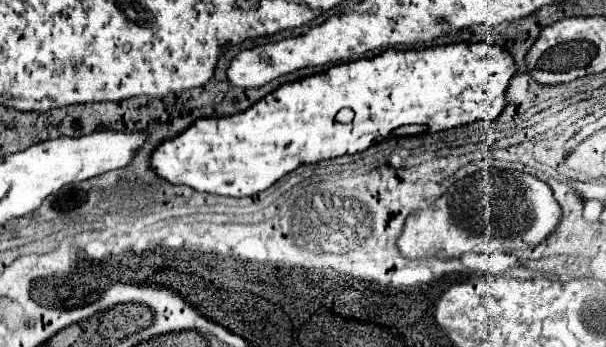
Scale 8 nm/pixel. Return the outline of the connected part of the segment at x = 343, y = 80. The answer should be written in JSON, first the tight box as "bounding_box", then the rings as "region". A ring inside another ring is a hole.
{"bounding_box":[151,44,515,196],"region":[[[449,44],[449,46],[435,46],[435,48],[425,48],[425,50],[417,50],[417,52],[401,52],[401,50],[387,50],[381,56],[375,56],[371,60],[357,60],[351,64],[341,64],[341,66],[333,66],[327,72],[319,72],[289,84],[279,86],[277,90],[273,90],[271,94],[267,94],[265,98],[261,98],[257,104],[253,104],[251,108],[247,108],[245,112],[233,114],[233,116],[223,116],[223,118],[199,118],[195,120],[185,132],[163,140],[151,154],[151,170],[153,174],[157,174],[159,178],[171,182],[171,184],[185,184],[197,192],[209,192],[209,194],[221,194],[221,196],[253,196],[259,194],[263,190],[267,190],[269,186],[273,186],[279,178],[283,178],[285,174],[289,174],[291,170],[295,170],[301,164],[311,164],[311,162],[321,162],[321,160],[329,160],[329,158],[337,158],[343,154],[355,154],[355,152],[363,152],[369,146],[389,138],[393,134],[395,128],[403,126],[403,124],[425,124],[427,128],[431,128],[431,132],[439,132],[439,130],[449,130],[455,126],[463,126],[475,120],[495,120],[501,110],[505,108],[505,90],[509,86],[511,76],[515,74],[515,62],[513,58],[503,52],[501,48],[493,46],[493,44]],[[341,108],[351,108],[355,112],[353,122],[349,124],[339,124],[335,122],[335,114]]]}

